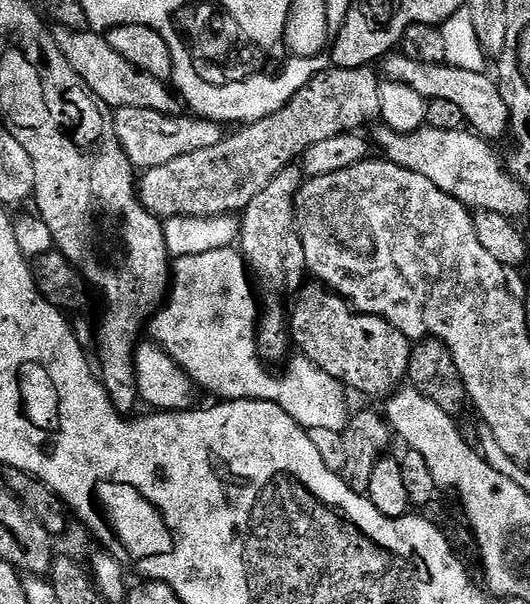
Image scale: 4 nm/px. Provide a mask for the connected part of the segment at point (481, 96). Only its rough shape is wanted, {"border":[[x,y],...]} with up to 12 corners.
{"border":[[401,51],[384,76],[430,102],[447,99],[486,139],[511,125],[506,97],[488,72],[429,65]]}

